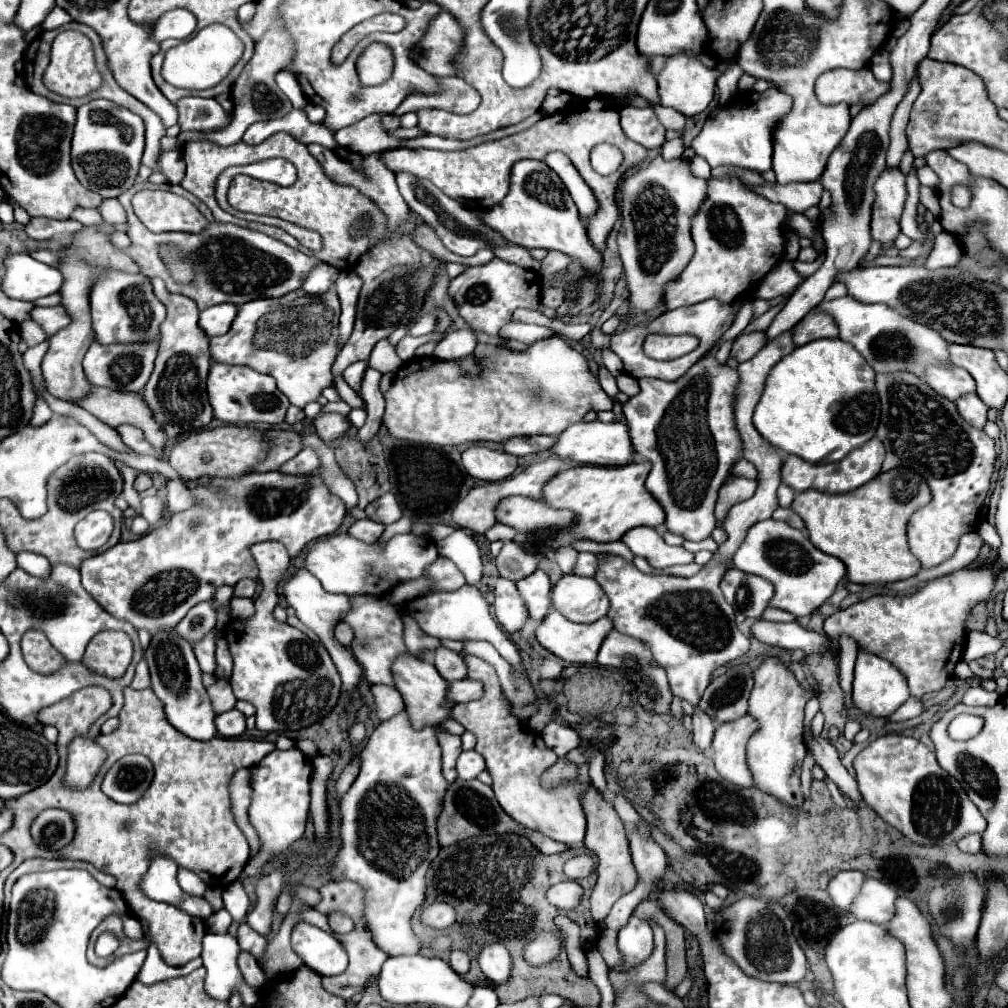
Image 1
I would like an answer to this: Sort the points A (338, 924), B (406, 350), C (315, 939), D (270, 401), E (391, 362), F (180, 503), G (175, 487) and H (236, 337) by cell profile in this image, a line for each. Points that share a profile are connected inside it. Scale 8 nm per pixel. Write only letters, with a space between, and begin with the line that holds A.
A
B
C
D
E
F G
H

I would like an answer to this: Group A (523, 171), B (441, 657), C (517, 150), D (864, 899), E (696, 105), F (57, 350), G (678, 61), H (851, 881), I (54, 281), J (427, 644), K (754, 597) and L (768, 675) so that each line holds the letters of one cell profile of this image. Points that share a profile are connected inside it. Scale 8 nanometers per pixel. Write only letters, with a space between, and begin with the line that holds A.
A
B
C
D
E G
F
H
I
J
K
L

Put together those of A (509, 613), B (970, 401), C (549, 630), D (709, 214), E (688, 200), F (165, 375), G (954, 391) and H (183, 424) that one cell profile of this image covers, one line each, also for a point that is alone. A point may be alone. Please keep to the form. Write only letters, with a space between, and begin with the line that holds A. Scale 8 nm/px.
A
B
C
D
E
F H
G

